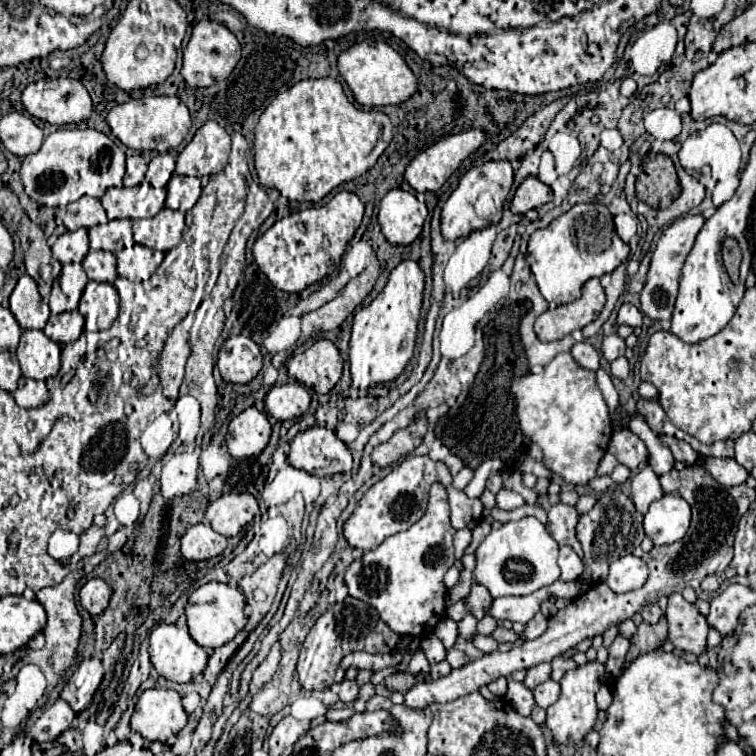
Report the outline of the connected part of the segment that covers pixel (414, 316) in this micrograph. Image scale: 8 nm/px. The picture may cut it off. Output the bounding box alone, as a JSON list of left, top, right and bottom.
[350,260,424,390]

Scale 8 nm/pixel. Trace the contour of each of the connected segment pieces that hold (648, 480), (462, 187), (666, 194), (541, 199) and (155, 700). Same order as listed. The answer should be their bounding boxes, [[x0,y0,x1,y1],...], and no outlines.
[[630,464,662,514],[440,162,514,242],[636,154,680,208],[510,176,552,214],[132,688,188,742]]

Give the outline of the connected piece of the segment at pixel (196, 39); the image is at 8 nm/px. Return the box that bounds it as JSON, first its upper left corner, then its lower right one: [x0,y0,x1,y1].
[182,20,240,86]

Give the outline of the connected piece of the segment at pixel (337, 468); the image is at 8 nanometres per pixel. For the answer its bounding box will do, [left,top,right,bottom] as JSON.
[288,426,352,478]

